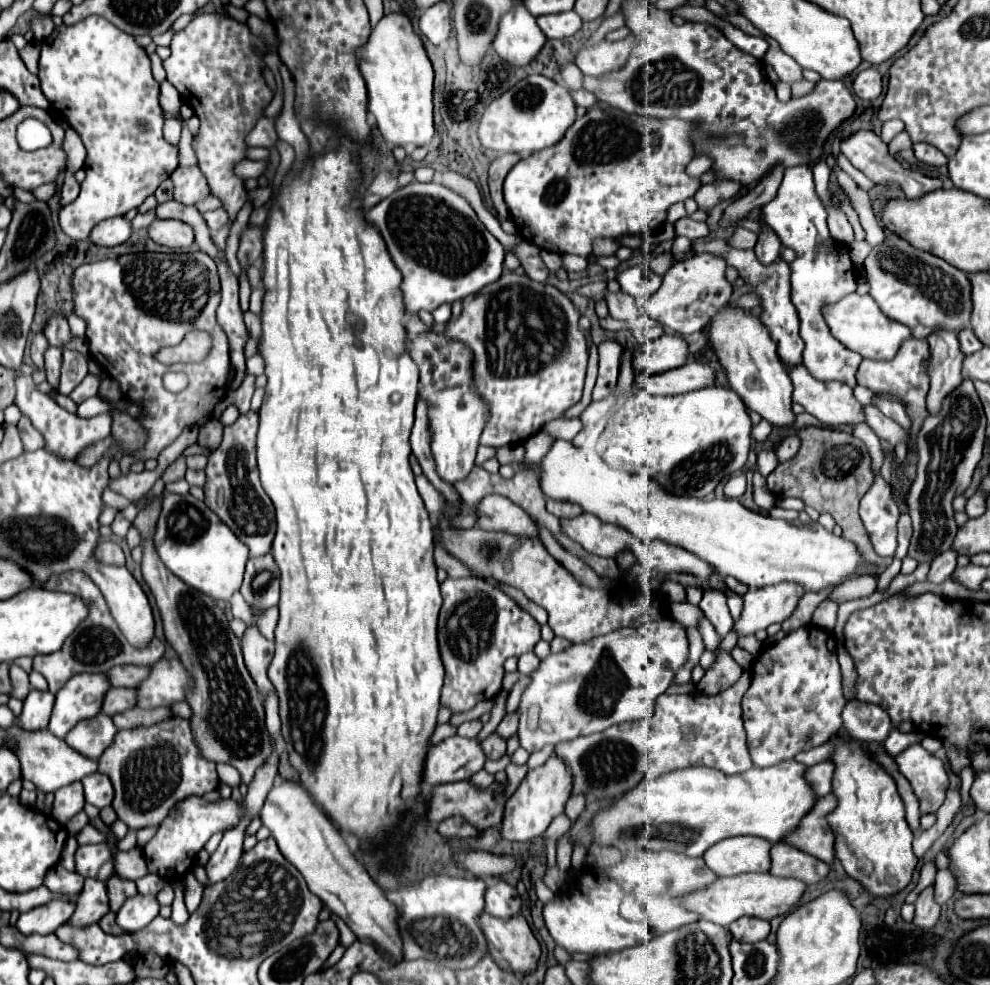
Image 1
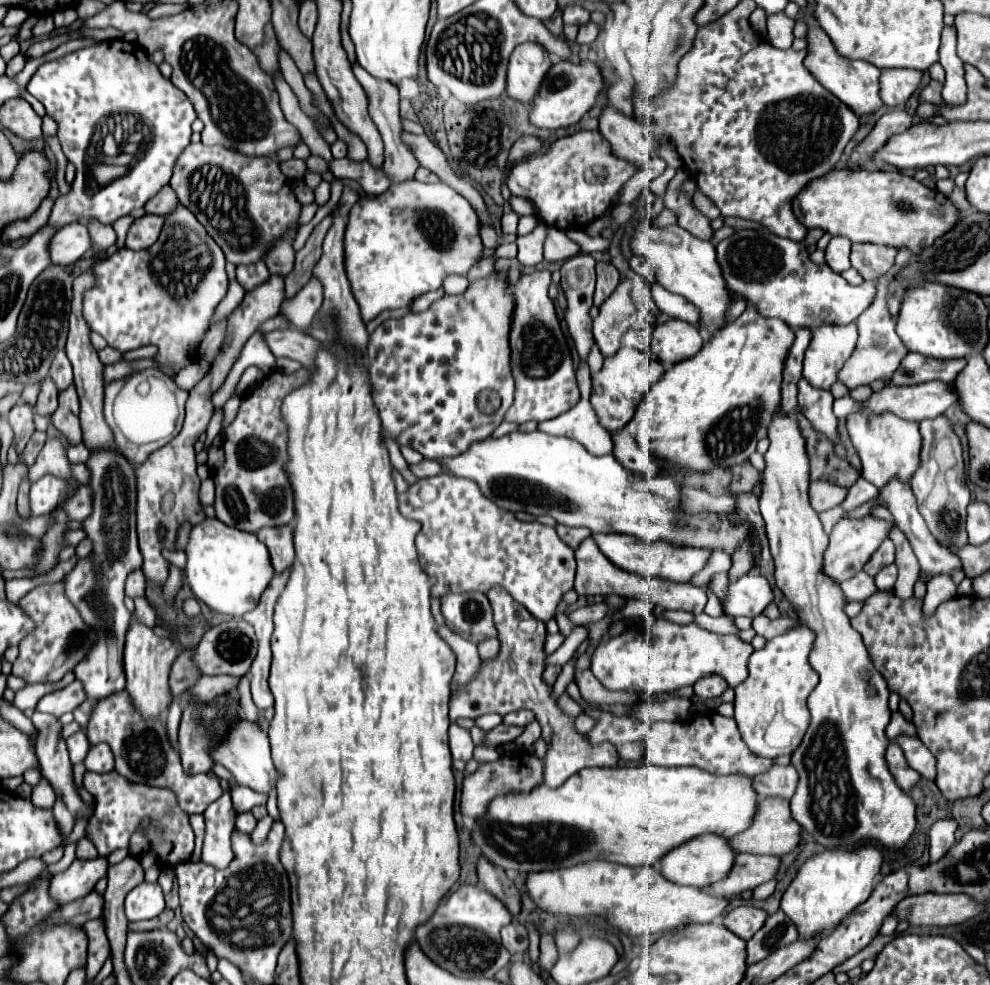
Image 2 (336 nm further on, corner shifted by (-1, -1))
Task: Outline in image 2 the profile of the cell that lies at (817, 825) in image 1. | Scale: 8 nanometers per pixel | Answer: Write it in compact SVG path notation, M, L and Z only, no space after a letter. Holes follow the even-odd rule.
M764 797L764 799L758 799L756 817L752 819L752 825L744 829L744 833L738 833L736 837L728 839L728 843L732 845L732 849L736 849L736 853L780 857L784 853L790 853L800 843L800 833L802 833L802 827L790 815L790 801L782 797Z

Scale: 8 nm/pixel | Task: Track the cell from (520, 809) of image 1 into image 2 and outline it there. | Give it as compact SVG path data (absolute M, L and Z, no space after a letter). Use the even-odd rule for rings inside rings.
M494 587L488 593L492 611L494 611L494 625L498 629L500 651L492 659L482 659L478 673L468 683L460 685L460 689L450 697L450 721L456 719L476 719L486 713L506 713L518 709L532 709L536 719L542 727L542 737L548 743L548 753L544 757L544 785L558 787L570 775L584 767L616 767L620 757L614 745L588 745L586 735L574 729L574 717L566 715L554 695L552 685L542 679L546 669L546 625L536 621L532 613L528 613L518 601L514 601L504 589Z

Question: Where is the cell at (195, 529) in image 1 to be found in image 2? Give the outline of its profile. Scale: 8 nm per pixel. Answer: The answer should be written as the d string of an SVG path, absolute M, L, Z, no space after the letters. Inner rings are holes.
M206 519L192 529L186 555L186 583L194 595L210 609L230 617L242 617L252 611L274 577L266 545L260 543L254 533L232 529L218 519Z

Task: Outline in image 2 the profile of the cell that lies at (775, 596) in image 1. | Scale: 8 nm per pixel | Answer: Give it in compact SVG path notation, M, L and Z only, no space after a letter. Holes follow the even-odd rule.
M866 515L866 517L860 517L860 519L842 519L834 527L834 531L830 535L830 545L828 545L826 555L824 555L826 575L830 575L832 579L836 579L840 583L854 577L858 571L862 571L868 557L872 557L872 553L882 545L882 541L888 539L892 527L894 527L892 521L878 519L878 517L872 517L872 515Z

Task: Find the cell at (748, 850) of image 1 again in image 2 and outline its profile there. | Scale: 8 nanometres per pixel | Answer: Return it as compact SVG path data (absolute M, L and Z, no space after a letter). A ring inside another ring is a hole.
M700 835L680 845L680 849L672 849L672 853L666 853L660 859L660 873L676 885L690 885L700 889L724 879L730 873L732 865L734 865L734 851L724 837Z

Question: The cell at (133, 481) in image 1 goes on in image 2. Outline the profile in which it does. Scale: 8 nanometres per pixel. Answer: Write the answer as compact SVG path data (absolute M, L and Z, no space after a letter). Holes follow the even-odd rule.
M82 485L76 491L76 497L64 505L64 509L68 509L68 515L72 515L74 521L84 521L92 511L92 489L88 485Z

